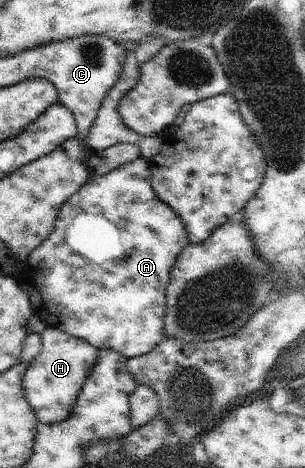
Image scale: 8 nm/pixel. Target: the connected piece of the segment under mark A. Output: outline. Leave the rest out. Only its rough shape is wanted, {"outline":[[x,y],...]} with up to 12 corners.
{"outline":[[141,155],[61,206],[16,279],[127,359],[191,244]]}

